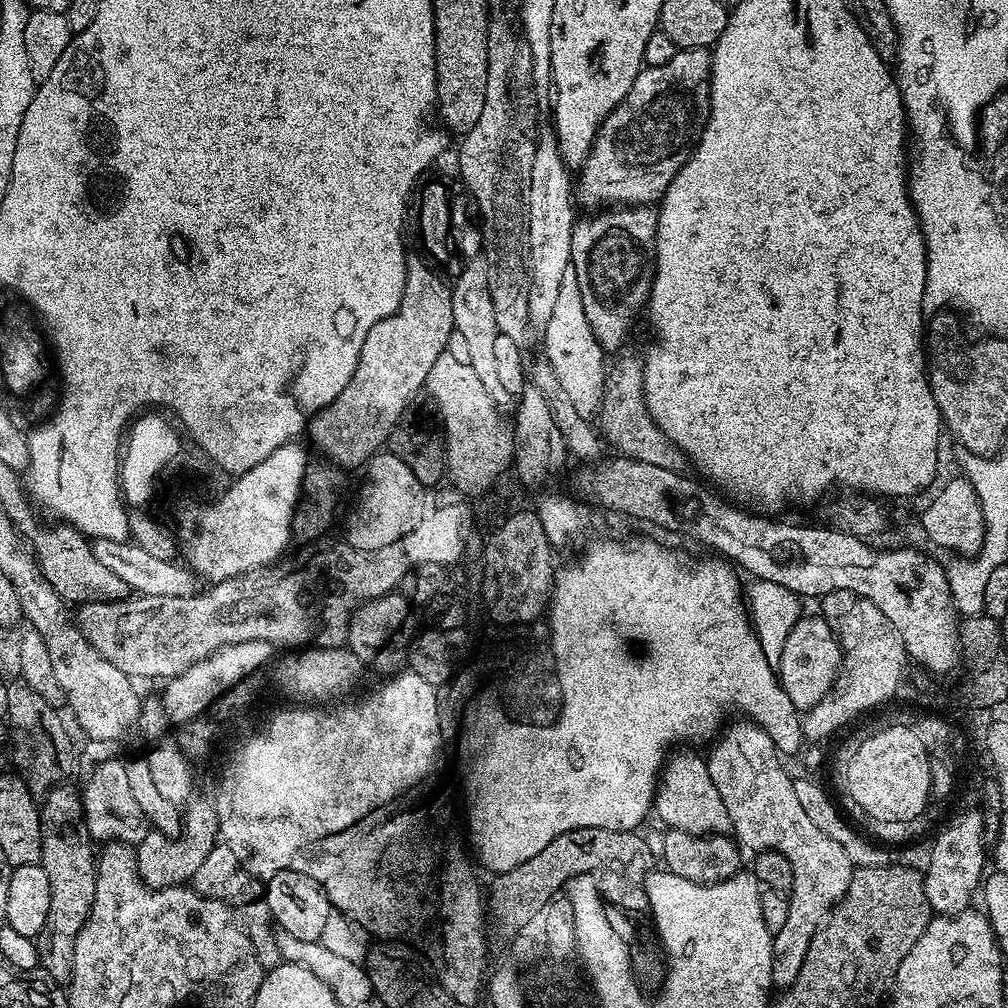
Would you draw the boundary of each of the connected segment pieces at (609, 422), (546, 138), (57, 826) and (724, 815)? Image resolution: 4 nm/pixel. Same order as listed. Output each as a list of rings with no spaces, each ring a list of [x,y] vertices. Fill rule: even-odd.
[[[639,359],[628,360],[616,372],[616,380],[609,379],[604,386],[604,399],[598,413],[599,431],[603,439],[617,448],[621,457],[660,466],[662,470],[683,473],[690,461],[674,442],[670,442],[648,413],[644,401],[644,366]]]
[[[541,127],[536,141],[534,171],[530,173],[530,238],[527,243],[529,325],[536,330],[544,329],[546,322],[550,322],[562,277],[572,262],[572,235],[578,213],[574,203],[574,184],[571,179],[568,181],[568,175],[570,172],[560,156],[560,143],[556,141],[555,131],[551,127]]]
[[[68,782],[52,788],[43,797],[40,808],[40,865],[46,870],[46,878],[50,878],[50,911],[46,914],[46,923],[34,939],[40,959],[39,967],[57,982],[67,981],[71,977],[74,942],[94,902],[98,856],[95,851],[92,853],[92,847],[94,847],[94,841],[88,835],[88,827],[84,824],[84,807],[80,801],[79,791],[75,787],[72,789]]]
[[[690,752],[685,756],[674,756],[662,769],[662,779],[654,801],[654,816],[665,824],[665,829],[688,832],[692,836],[731,833],[732,823],[728,817],[726,802],[722,802],[722,794],[718,794],[718,788],[710,778],[707,759]]]

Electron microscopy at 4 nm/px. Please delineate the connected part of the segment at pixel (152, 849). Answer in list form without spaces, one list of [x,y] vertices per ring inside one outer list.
[[[199,798],[193,799],[182,812],[182,831],[179,836],[163,836],[162,833],[149,830],[146,838],[135,845],[136,869],[147,888],[174,888],[184,886],[191,881],[194,870],[202,866],[206,854],[218,843],[218,829],[216,827],[216,810]]]

